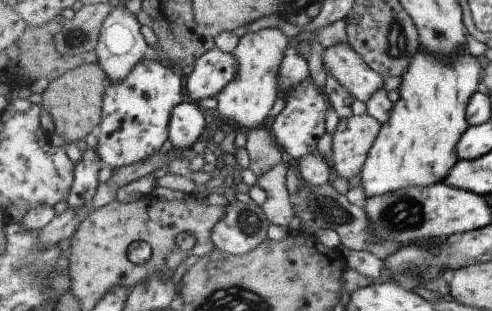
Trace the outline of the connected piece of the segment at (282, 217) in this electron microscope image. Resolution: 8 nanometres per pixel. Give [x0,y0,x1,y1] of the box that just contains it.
[256,159,294,226]

